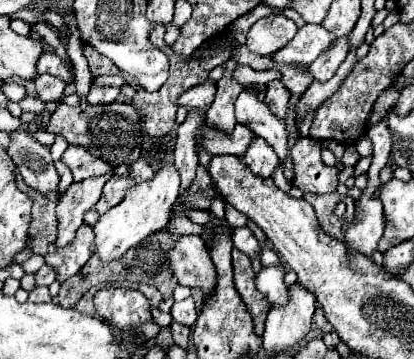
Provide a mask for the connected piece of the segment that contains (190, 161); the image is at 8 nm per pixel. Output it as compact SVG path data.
M191 111L191 115L187 115L185 123L179 125L177 129L177 145L175 145L175 169L179 171L181 177L181 185L179 185L179 197L185 195L185 191L189 189L189 185L195 179L195 171L197 171L197 151L195 151L195 143L193 143L193 131L199 123L203 123L203 115L199 111Z

